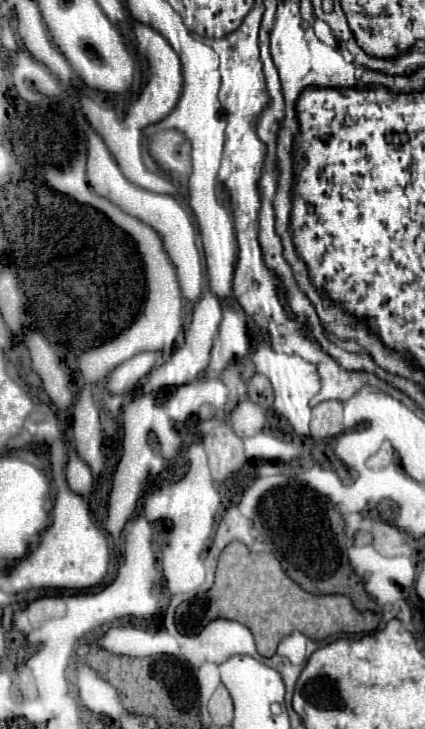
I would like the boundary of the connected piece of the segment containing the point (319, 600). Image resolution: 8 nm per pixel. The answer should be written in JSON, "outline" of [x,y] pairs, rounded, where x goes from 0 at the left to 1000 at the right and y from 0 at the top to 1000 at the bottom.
{"outline":[[[560,742],[541,745],[518,759],[504,802],[480,813],[480,822],[471,816],[447,827],[447,835],[414,835],[414,863],[428,871],[466,871],[466,866],[499,849],[546,849],[579,857],[602,877],[607,896],[626,904],[649,896],[659,877],[687,866],[711,866],[729,871],[729,877],[753,879],[786,868],[875,868],[889,857],[880,841],[838,841],[819,819],[720,813],[664,783],[640,759],[593,759]]]}

